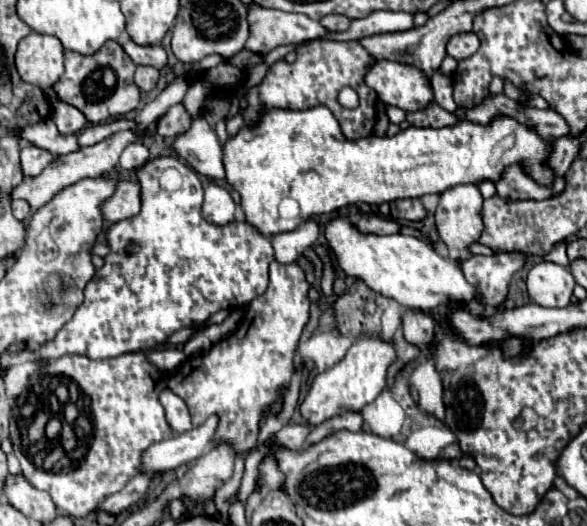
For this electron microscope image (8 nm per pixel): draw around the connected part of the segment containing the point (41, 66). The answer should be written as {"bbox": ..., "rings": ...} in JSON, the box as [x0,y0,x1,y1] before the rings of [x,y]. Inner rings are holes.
{"bbox":[16,33,64,91],"rings":[[[30,33],[18,43],[16,69],[26,83],[46,91],[64,73],[64,47],[52,35]]]}

